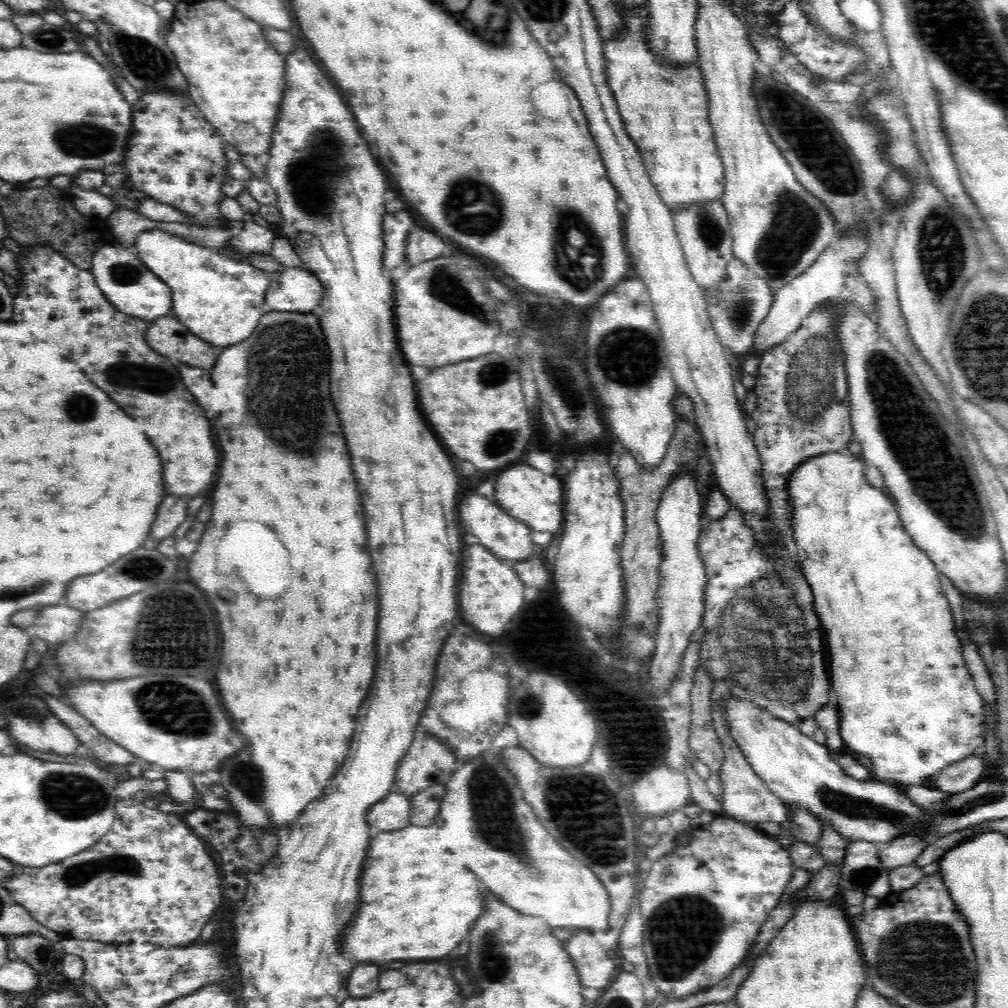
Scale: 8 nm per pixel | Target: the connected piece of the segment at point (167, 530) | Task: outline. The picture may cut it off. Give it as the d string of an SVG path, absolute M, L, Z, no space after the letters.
M164 496L156 514L156 520L152 524L149 538L161 541L176 532L176 528L186 520L187 499L177 496Z

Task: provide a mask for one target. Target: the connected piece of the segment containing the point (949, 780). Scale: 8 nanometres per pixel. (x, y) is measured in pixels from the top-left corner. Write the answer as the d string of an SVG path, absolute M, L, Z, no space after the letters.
M976 754L949 764L933 776L933 786L945 793L959 793L972 788L984 777L984 760Z

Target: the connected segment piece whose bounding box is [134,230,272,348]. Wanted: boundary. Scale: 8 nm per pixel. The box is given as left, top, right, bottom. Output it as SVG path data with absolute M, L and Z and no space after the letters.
M148 230L140 232L134 244L140 260L169 286L172 295L171 316L178 319L192 335L196 335L201 342L209 346L226 348L246 340L259 323L260 317L265 313L262 304L265 303L265 294L272 280L266 276L266 271L256 269L249 262L238 258L230 258L219 254L217 250L208 247L190 244L182 238L161 230Z

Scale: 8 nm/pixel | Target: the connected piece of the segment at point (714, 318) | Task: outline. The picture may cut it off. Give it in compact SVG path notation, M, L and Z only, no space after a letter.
M732 256L725 265L725 276L712 289L700 286L705 299L706 314L716 331L717 340L729 355L745 359L755 350L755 334L768 314L774 293L763 278L749 269L744 261Z

